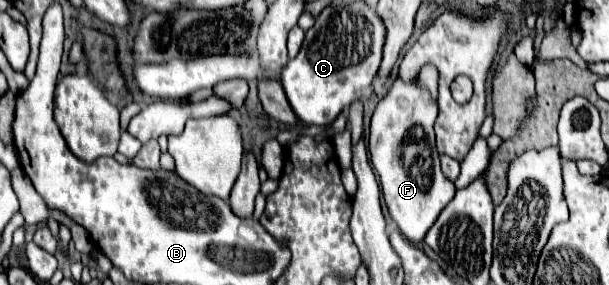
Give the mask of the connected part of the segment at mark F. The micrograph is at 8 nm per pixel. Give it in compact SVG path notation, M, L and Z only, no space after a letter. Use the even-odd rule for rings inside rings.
M421 68L419 80L415 80L415 84L407 84L397 78L393 88L379 102L379 106L375 108L373 118L371 118L371 136L369 136L371 164L379 176L383 200L387 204L387 210L389 210L393 222L399 226L403 236L413 244L423 242L427 230L435 224L439 212L455 196L455 184L443 176L439 160L437 160L439 156L435 152L435 134L433 134L433 124L435 124L435 116L437 116L435 96L437 96L435 68ZM415 126L421 126L425 134L415 132ZM401 144L403 146L405 144L419 146L417 150L419 152L425 150L425 156L403 158Z

